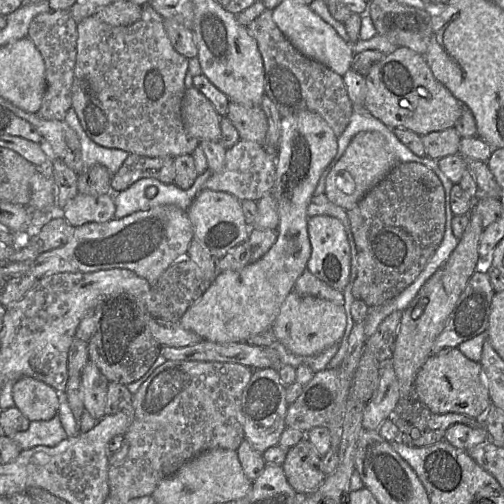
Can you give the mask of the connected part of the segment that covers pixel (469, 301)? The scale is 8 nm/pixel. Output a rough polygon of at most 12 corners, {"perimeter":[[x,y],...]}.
{"perimeter":[[476,270],[459,296],[432,354],[487,331],[494,293]]}

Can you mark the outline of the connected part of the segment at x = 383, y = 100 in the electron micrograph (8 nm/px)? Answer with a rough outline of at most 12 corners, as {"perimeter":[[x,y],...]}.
{"perimeter":[[399,46],[365,76],[391,129],[454,127],[463,103],[425,56]]}

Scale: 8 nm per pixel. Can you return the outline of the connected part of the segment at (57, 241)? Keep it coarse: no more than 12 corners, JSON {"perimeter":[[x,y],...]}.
{"perimeter":[[52,218],[30,233],[38,253],[68,243],[74,233],[64,218]]}

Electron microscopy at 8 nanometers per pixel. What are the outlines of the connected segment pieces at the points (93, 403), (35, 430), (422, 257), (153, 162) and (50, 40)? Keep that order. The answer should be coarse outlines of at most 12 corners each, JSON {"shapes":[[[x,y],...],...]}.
{"shapes":[[[88,361],[81,374],[85,411],[105,416],[109,383]],[[59,413],[10,437],[22,451],[68,438]],[[399,162],[347,216],[353,297],[412,284],[439,247],[445,190]],[[129,153],[111,191],[141,178],[174,183],[174,158]],[[69,10],[35,16],[28,37],[45,62],[36,112],[63,120],[72,107],[77,22]]]}

